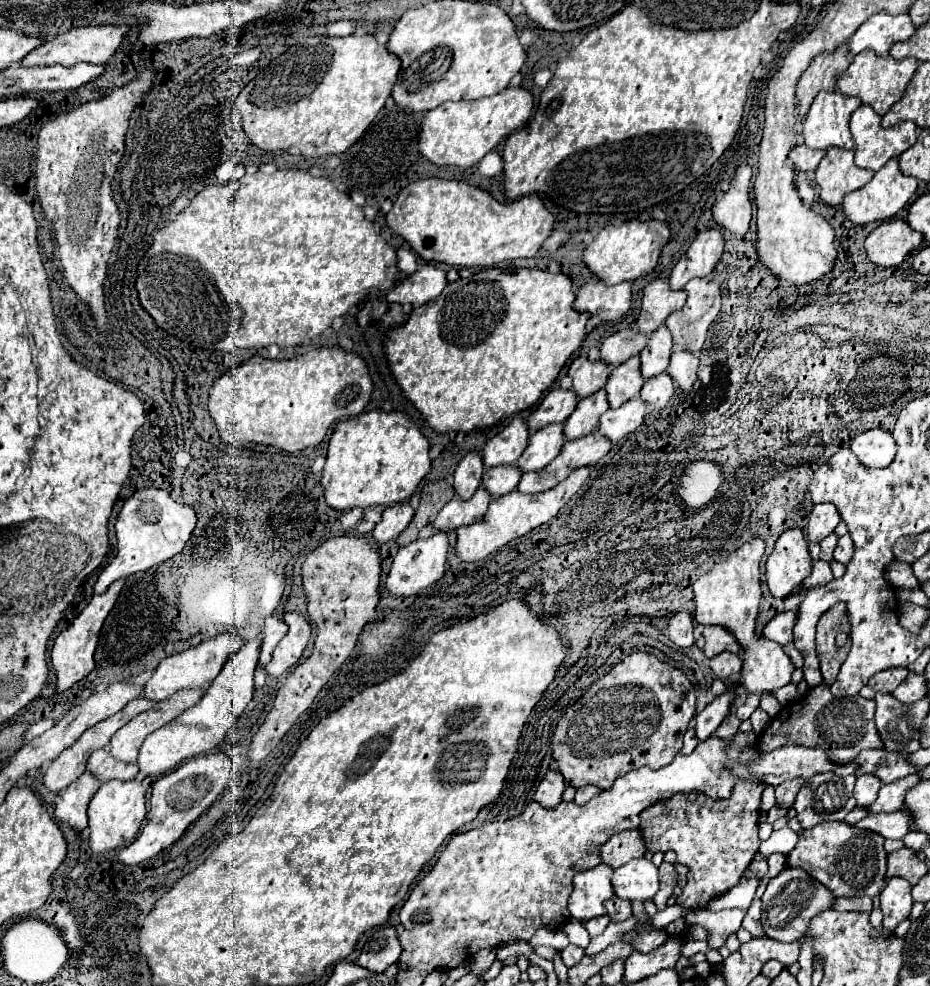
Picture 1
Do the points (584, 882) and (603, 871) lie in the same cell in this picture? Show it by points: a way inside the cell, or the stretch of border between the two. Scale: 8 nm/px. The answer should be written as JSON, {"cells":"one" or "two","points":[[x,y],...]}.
{"cells":"one","points":[[593,879]]}

